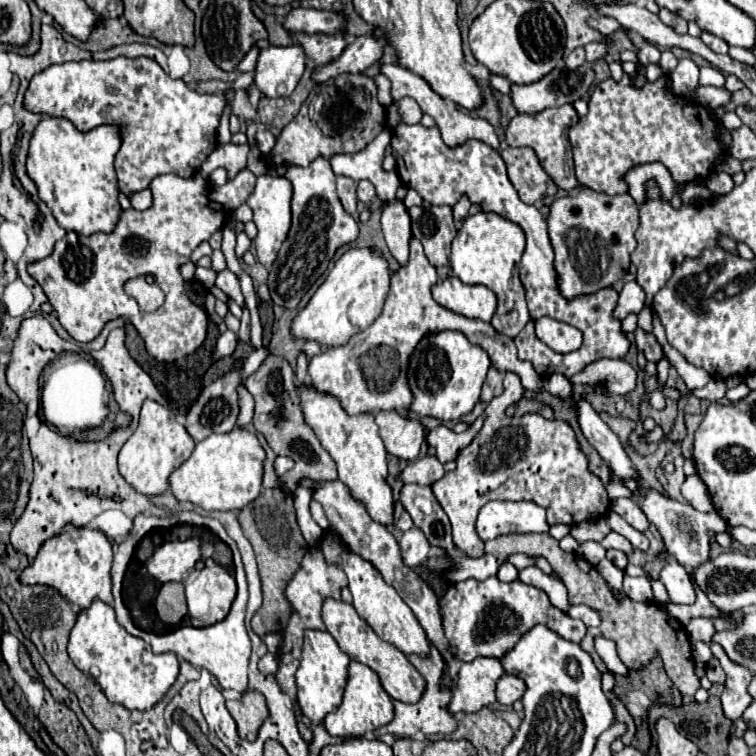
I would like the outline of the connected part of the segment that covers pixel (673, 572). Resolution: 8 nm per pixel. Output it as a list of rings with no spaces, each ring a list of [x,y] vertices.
[[[670,559],[668,565],[662,569],[660,581],[666,585],[666,591],[668,591],[672,603],[690,605],[692,601],[696,601],[696,593],[692,589],[690,577],[688,577],[686,569],[676,559]]]

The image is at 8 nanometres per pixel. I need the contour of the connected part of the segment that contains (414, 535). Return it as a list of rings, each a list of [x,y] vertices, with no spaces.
[[[412,527],[410,531],[406,531],[402,535],[402,539],[398,541],[400,545],[400,553],[402,553],[402,561],[408,567],[416,567],[422,565],[428,559],[428,551],[430,551],[430,543],[426,541],[424,533],[416,527]]]

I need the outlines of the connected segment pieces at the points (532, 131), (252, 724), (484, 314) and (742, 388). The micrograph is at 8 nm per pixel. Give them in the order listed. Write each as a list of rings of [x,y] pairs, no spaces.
[[[560,105],[560,107],[548,107],[540,113],[534,115],[516,115],[514,119],[510,119],[508,127],[506,127],[506,143],[510,147],[530,147],[534,149],[534,153],[540,159],[542,169],[552,177],[552,181],[560,187],[560,189],[574,189],[578,185],[574,171],[570,171],[570,161],[568,159],[568,129],[578,121],[578,113],[574,111],[572,105]]]
[[[246,691],[246,693],[242,693],[240,699],[226,701],[226,707],[238,725],[238,735],[242,739],[254,741],[260,725],[268,717],[268,707],[266,707],[264,695],[258,691]]]
[[[458,277],[438,281],[432,295],[442,307],[466,317],[490,321],[496,311],[496,295],[486,285],[464,285]]]
[[[740,381],[736,387],[732,387],[732,389],[726,391],[726,399],[730,399],[732,403],[736,403],[736,401],[744,399],[748,393],[750,393],[750,387],[746,385],[746,381]]]

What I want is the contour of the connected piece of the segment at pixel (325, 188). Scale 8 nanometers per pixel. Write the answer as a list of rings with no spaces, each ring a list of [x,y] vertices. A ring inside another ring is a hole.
[[[318,157],[308,167],[288,167],[284,177],[294,187],[292,197],[292,229],[284,241],[278,259],[268,277],[270,297],[284,309],[296,309],[310,285],[328,269],[338,247],[352,243],[358,237],[358,225],[348,215],[336,195],[336,175],[328,159]]]

